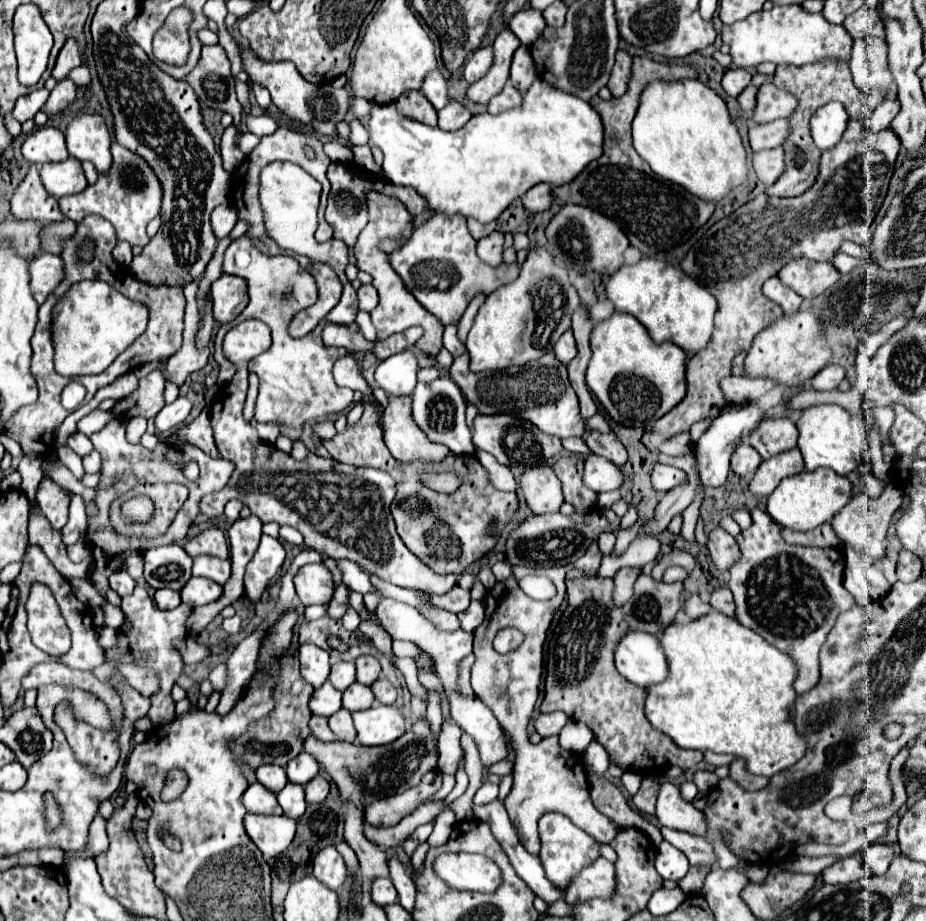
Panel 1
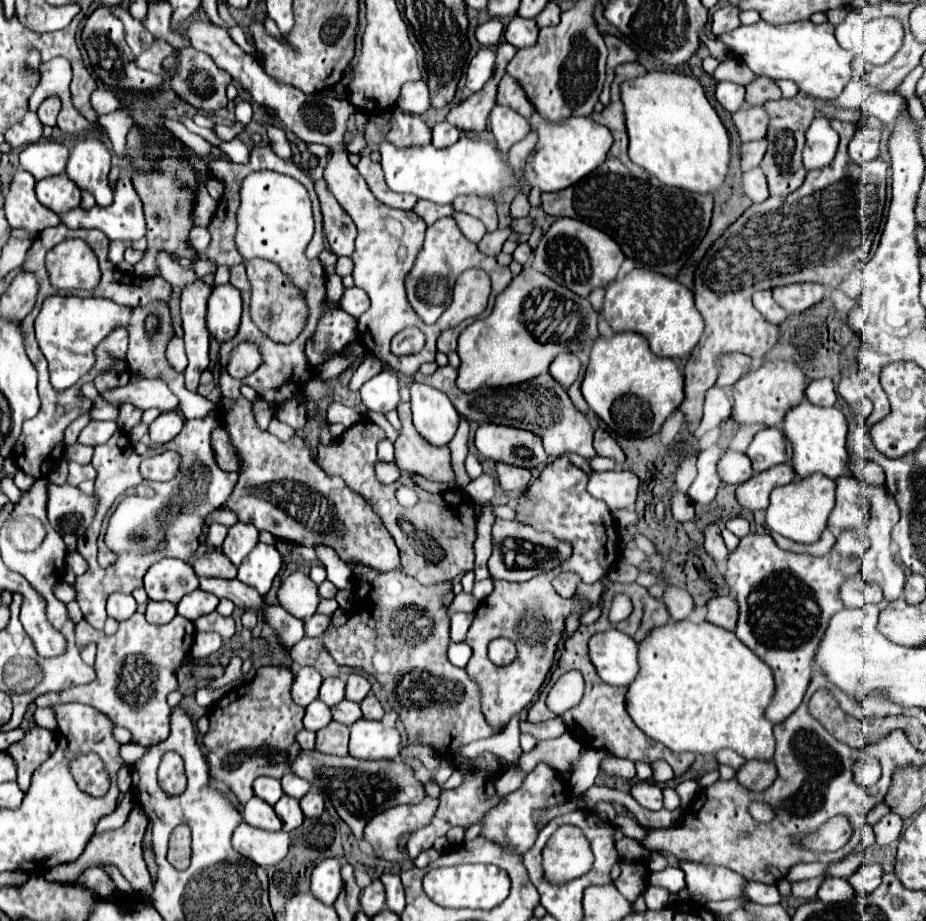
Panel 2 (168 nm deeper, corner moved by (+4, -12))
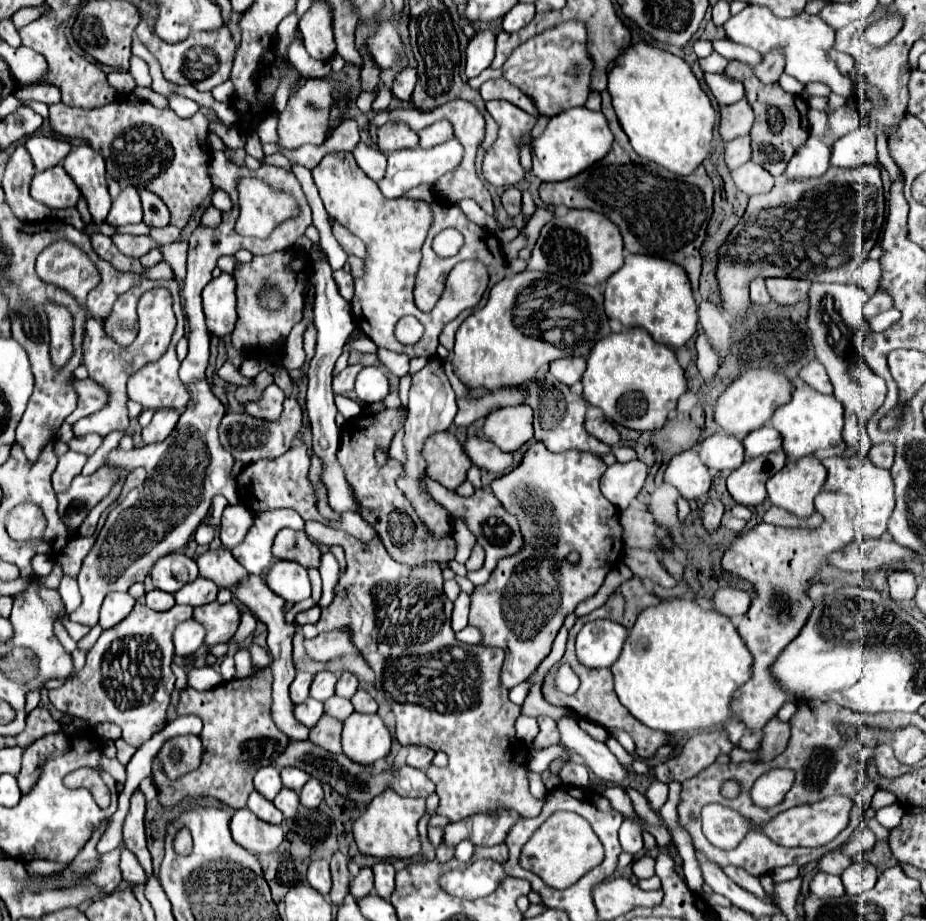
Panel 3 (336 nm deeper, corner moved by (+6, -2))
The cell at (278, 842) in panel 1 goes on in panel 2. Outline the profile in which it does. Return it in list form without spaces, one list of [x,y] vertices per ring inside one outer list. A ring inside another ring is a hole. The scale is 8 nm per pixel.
[[[241,822],[233,832],[233,848],[263,868],[281,862],[287,856],[289,844],[291,838],[285,830],[267,832]]]

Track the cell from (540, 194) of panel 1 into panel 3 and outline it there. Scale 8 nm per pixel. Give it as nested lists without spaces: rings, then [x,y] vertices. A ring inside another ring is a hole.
[[[515,186],[507,188],[501,196],[501,204],[503,204],[503,208],[507,210],[509,216],[521,214],[521,190],[515,188]]]

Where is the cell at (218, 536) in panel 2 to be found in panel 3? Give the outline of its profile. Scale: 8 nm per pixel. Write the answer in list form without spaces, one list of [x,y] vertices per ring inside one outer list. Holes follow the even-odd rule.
[[[201,524],[195,532],[195,542],[197,544],[209,544],[213,540],[213,536],[215,536],[215,528],[211,528],[207,524]]]

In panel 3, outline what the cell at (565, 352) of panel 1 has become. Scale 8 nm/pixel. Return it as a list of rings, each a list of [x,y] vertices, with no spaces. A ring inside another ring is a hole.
[[[569,356],[569,358],[561,358],[561,360],[551,362],[551,370],[549,370],[549,372],[551,372],[559,382],[563,382],[563,384],[567,384],[567,386],[573,386],[575,382],[581,380],[585,368],[587,368],[585,358]]]

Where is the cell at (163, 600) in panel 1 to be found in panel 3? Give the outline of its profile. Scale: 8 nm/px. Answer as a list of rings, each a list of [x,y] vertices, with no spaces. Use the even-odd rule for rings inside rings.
[[[151,590],[151,592],[147,592],[147,606],[151,608],[151,610],[169,610],[169,608],[173,608],[175,606],[175,598],[173,598],[173,594],[169,594],[169,592],[163,592],[163,590]]]

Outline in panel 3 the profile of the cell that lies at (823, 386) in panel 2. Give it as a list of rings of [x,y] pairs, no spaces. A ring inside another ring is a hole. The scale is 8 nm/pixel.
[[[811,360],[811,364],[807,364],[805,368],[801,368],[799,378],[803,382],[807,382],[811,388],[815,388],[817,392],[823,392],[823,394],[831,394],[833,392],[829,376],[827,376],[823,364],[819,364],[817,360]]]

